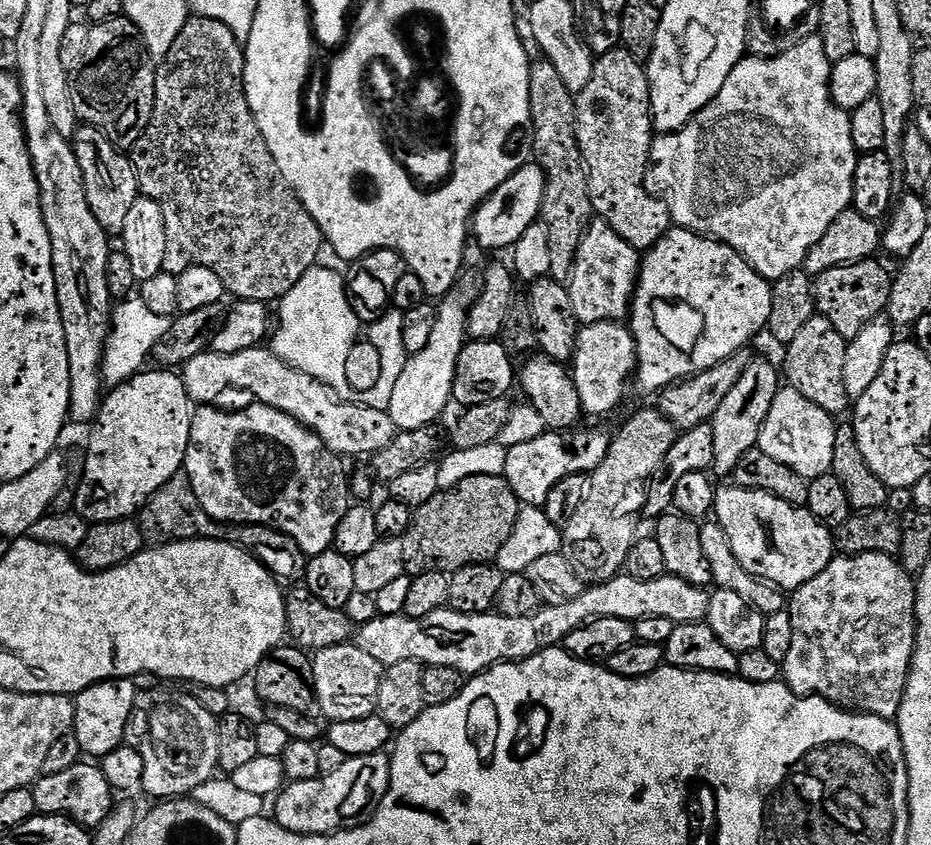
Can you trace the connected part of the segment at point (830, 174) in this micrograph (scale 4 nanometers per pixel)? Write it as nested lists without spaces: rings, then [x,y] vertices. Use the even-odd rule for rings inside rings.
[[[819,35],[806,38],[792,50],[786,50],[785,53],[774,57],[745,55],[744,59],[738,62],[738,66],[734,66],[734,70],[730,70],[730,78],[726,78],[726,86],[722,86],[720,93],[679,134],[673,135],[671,139],[656,138],[652,141],[650,160],[655,167],[656,164],[660,167],[656,172],[656,184],[665,192],[663,195],[666,197],[668,213],[672,215],[673,225],[730,246],[735,252],[742,254],[742,258],[746,258],[746,262],[750,262],[750,266],[754,266],[754,270],[763,280],[769,282],[781,280],[786,274],[797,271],[803,265],[810,249],[818,246],[822,234],[826,234],[826,230],[830,230],[830,226],[834,226],[834,218],[838,218],[852,208],[854,170],[858,153],[854,146],[854,134],[850,134],[851,115],[843,112],[832,101],[832,91],[830,90],[832,66],[833,63],[824,53],[823,42]]]

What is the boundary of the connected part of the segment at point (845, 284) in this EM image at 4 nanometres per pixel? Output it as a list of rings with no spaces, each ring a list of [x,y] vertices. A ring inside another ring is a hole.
[[[876,258],[859,260],[853,264],[831,268],[815,277],[817,313],[825,316],[830,326],[834,326],[834,330],[838,330],[838,334],[842,334],[849,342],[855,341],[857,336],[865,335],[869,325],[881,319],[891,298],[893,273],[888,273],[878,261]]]

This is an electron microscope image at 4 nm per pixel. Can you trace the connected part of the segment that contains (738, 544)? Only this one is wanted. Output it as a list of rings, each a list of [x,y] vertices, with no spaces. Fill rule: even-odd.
[[[721,487],[716,494],[714,520],[726,530],[730,550],[734,550],[738,562],[759,580],[767,580],[788,594],[822,574],[834,558],[834,536],[826,525],[808,513],[807,507],[795,508],[790,502],[765,492]]]

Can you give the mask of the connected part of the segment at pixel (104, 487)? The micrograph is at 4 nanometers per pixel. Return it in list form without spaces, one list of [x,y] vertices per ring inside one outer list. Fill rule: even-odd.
[[[141,370],[136,375],[130,377],[125,384],[115,385],[109,391],[112,393],[109,396],[107,393],[103,397],[100,411],[96,413],[96,419],[91,421],[90,429],[92,428],[92,433],[88,436],[88,457],[84,460],[84,477],[81,478],[80,485],[76,488],[76,505],[74,505],[76,515],[88,521],[89,525],[114,522],[115,520],[127,520],[135,517],[140,509],[147,505],[148,499],[158,490],[162,490],[162,486],[166,486],[166,482],[170,482],[170,478],[181,475],[184,459],[186,458],[186,450],[190,446],[190,426],[192,425],[194,402],[186,390],[183,375],[177,374],[172,370],[148,371]]]

